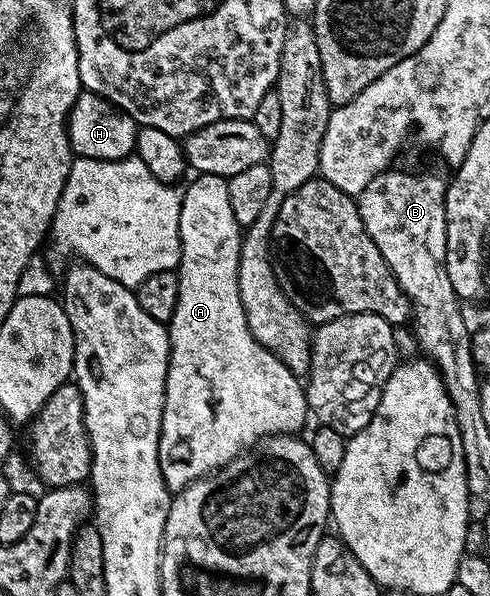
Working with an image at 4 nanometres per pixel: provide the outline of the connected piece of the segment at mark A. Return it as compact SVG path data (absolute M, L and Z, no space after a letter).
M197 174L196 180L187 188L183 188L180 196L180 266L178 268L178 309L174 309L172 322L167 324L170 341L170 357L166 373L166 393L162 409L162 427L158 437L158 465L162 469L162 477L166 481L169 492L175 493L186 489L194 481L205 479L215 471L221 471L232 459L236 459L245 449L265 440L269 435L296 435L310 419L308 397L301 380L274 353L270 353L250 333L246 325L246 313L242 309L242 297L238 293L238 257L242 228L234 221L234 209L230 209L230 189L228 180L221 175Z

